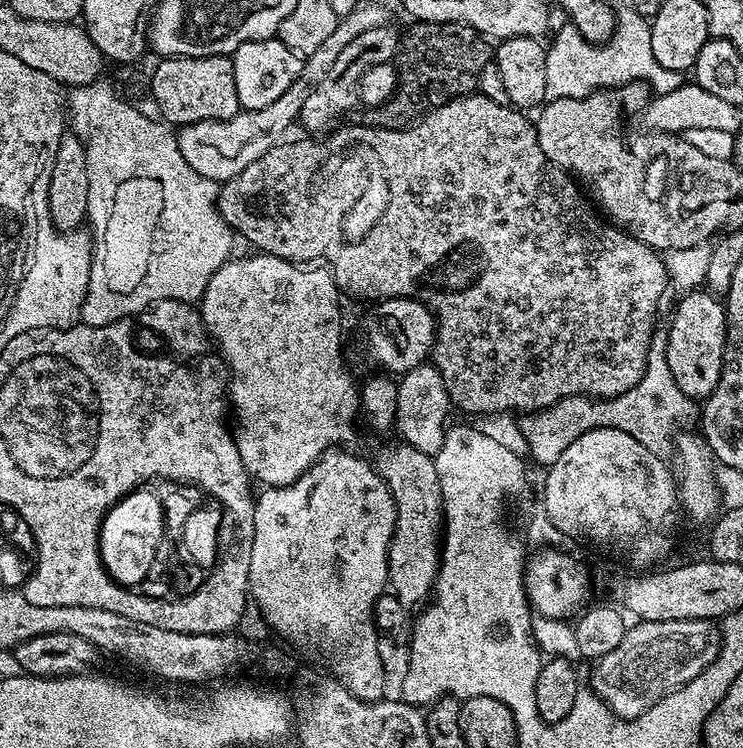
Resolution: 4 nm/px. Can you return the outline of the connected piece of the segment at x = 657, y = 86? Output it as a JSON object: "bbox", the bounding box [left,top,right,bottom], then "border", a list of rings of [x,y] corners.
{"bbox":[545,6,681,101],"border":[[[629,6],[623,8],[616,12],[612,37],[603,44],[592,43],[570,22],[565,23],[565,28],[553,38],[552,44],[547,45],[545,101],[558,98],[577,100],[600,88],[617,88],[631,84],[633,80],[644,81],[656,94],[672,91],[681,85],[681,73],[658,66],[658,58],[654,58],[654,49],[650,46],[650,20]]]}

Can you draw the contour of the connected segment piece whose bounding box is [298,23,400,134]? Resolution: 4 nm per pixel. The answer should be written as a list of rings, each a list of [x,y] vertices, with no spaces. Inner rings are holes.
[[[391,23],[374,26],[374,30],[366,30],[366,34],[358,34],[358,38],[354,38],[354,42],[350,42],[350,46],[346,46],[346,50],[342,50],[342,54],[338,54],[338,62],[334,62],[334,66],[330,66],[326,78],[322,78],[322,82],[318,82],[318,86],[314,86],[310,90],[310,98],[306,98],[306,103],[302,106],[298,124],[299,127],[302,126],[308,131],[305,133],[328,134],[332,132],[337,127],[336,120],[342,119],[348,111],[351,113],[360,104],[356,87],[362,74],[370,66],[387,64],[396,59],[400,36],[392,27]]]

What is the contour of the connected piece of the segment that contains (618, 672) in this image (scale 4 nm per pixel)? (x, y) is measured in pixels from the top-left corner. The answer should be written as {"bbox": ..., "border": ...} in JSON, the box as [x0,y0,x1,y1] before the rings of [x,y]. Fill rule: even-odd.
{"bbox":[591,620,720,720],"border":[[[640,620],[624,633],[622,642],[610,650],[601,660],[595,661],[592,672],[591,691],[621,720],[638,718],[650,706],[654,706],[666,694],[681,688],[686,682],[698,678],[706,666],[714,660],[720,649],[720,629],[710,620],[671,620],[670,622],[650,622]]]}

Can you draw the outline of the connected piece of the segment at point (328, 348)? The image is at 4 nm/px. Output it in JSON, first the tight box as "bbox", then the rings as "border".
{"bbox":[198,254,362,488],"border":[[[267,254],[255,255],[256,256],[244,256],[241,260],[236,260],[237,258],[229,258],[229,260],[216,271],[214,278],[210,278],[210,282],[204,291],[204,297],[198,301],[198,307],[200,309],[200,320],[204,324],[204,331],[208,333],[211,343],[213,345],[217,344],[217,346],[220,347],[220,352],[224,355],[224,357],[222,357],[223,363],[226,365],[227,371],[230,373],[227,395],[230,397],[230,416],[234,421],[234,439],[238,446],[238,454],[242,454],[242,462],[246,466],[248,475],[252,477],[253,481],[260,483],[261,480],[261,485],[269,488],[281,488],[287,484],[293,484],[302,473],[306,470],[310,470],[310,466],[314,466],[314,462],[320,456],[324,455],[325,452],[339,449],[341,446],[352,446],[352,443],[356,440],[356,420],[358,424],[358,421],[362,416],[360,411],[360,389],[357,381],[352,381],[351,374],[344,369],[344,352],[340,349],[340,300],[342,301],[342,293],[340,289],[336,287],[336,279],[332,277],[331,271],[324,266],[319,266],[320,268],[308,268],[312,266],[305,266],[303,263],[295,260],[283,260],[277,256],[269,256]]]}

